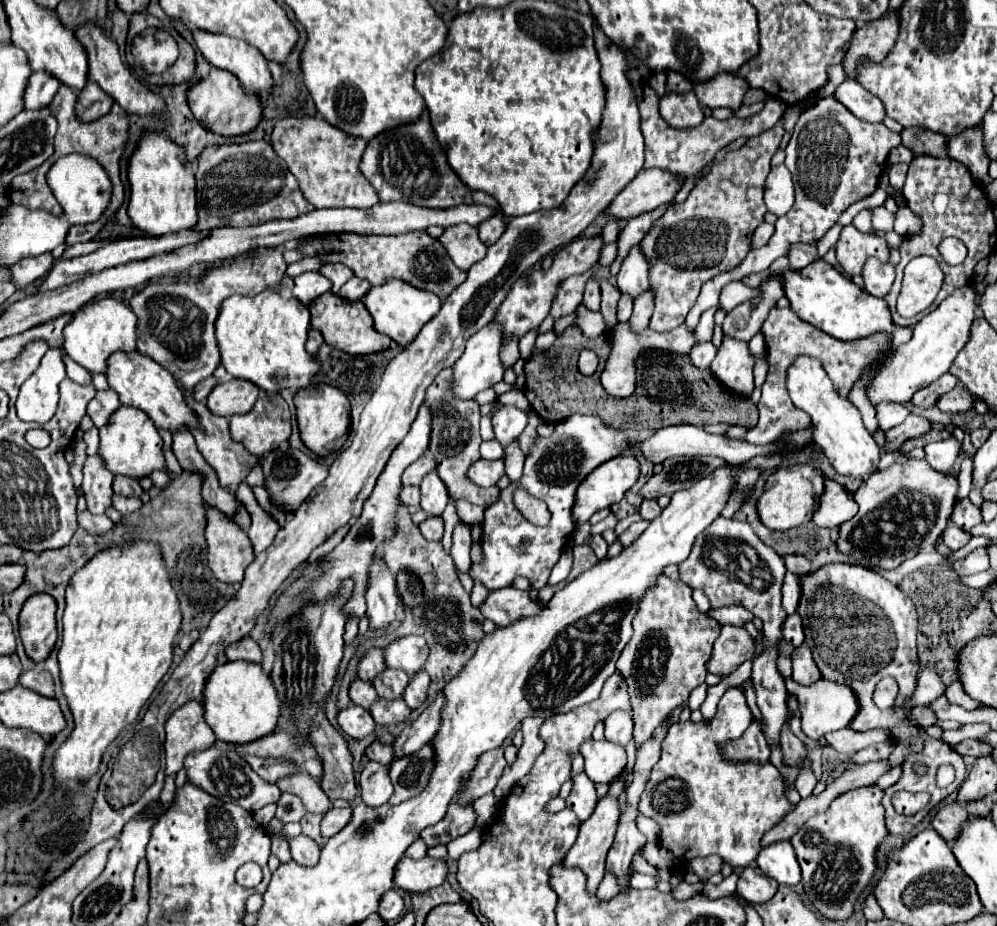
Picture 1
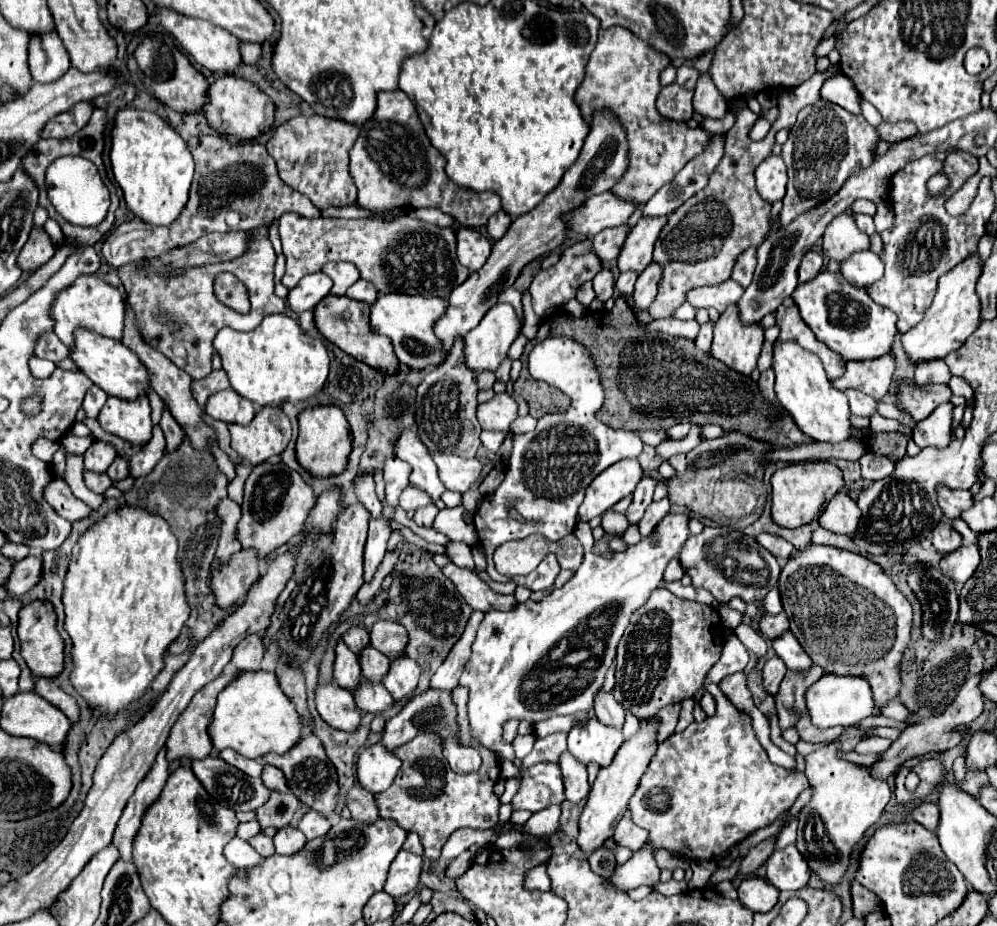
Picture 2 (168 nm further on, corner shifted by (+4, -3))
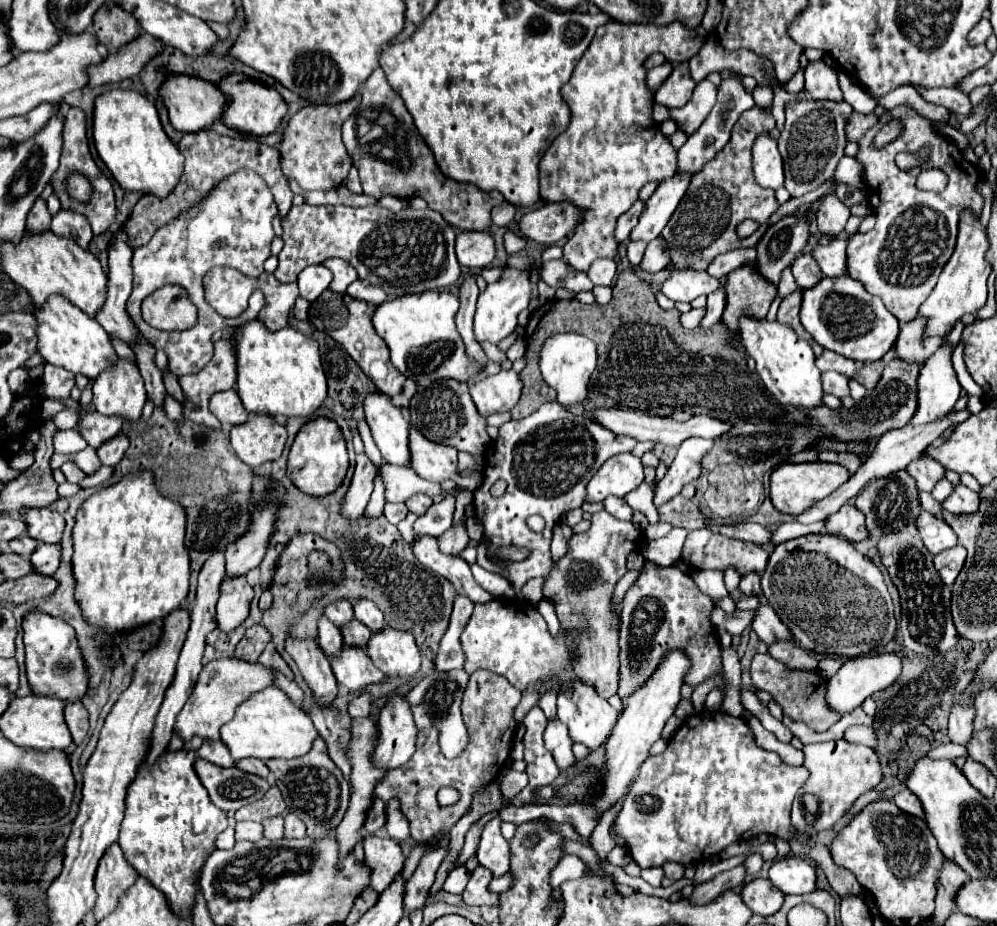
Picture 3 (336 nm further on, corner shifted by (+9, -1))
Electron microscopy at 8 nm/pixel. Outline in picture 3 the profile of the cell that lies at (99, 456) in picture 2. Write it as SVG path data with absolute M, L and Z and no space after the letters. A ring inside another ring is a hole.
M91 410L81 414L81 420L77 422L75 428L87 440L89 446L97 448L103 442L117 436L121 432L121 424L123 418L105 418L103 414L97 414L97 410Z

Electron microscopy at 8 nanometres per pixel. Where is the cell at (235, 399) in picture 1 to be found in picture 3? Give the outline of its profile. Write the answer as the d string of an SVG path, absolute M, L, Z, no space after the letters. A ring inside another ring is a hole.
M233 388L213 394L209 408L227 428L235 424L243 424L249 418L249 412L241 406L241 398L237 398L237 392Z

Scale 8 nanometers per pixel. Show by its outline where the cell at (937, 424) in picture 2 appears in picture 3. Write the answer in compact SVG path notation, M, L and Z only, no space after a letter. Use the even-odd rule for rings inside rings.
M943 338L941 350L923 364L919 380L917 380L917 412L911 418L913 426L927 424L937 420L941 414L953 410L961 386L957 382L953 364L951 364L953 344Z

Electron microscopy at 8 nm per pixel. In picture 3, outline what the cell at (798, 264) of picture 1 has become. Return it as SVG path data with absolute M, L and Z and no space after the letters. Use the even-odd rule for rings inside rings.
M801 254L801 256L793 262L791 270L793 270L793 276L795 276L797 286L803 288L803 290L813 288L813 286L823 278L823 274L821 274L821 270L819 270L819 266L817 266L817 262L813 260L811 254Z

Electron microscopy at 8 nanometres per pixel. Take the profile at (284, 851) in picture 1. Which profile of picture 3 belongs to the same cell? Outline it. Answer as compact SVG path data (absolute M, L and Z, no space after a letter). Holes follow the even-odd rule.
M237 822L235 838L237 840L251 840L257 842L263 836L263 826L257 822Z

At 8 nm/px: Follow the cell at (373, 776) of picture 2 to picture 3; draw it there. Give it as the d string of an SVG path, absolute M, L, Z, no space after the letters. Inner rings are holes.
M405 694L389 696L379 714L379 730L381 738L373 756L379 766L393 770L415 754L415 740L419 730Z

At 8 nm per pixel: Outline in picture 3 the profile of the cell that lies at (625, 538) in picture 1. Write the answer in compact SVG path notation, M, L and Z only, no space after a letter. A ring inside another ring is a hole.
M693 437L685 440L679 446L677 456L675 456L673 464L669 466L665 478L659 480L659 486L657 486L657 492L653 498L655 506L665 504L669 498L679 494L685 484L699 478L699 474L701 474L700 462L713 447L713 443L713 439Z

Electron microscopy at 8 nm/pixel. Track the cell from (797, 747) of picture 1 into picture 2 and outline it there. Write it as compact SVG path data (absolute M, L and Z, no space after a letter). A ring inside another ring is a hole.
M812 666L808 672L790 672L788 670L786 678L780 684L780 692L774 696L774 700L776 700L776 714L778 714L778 722L780 722L780 730L782 732L792 728L792 726L796 726L796 722L800 720L800 716L806 710L804 692L822 674L824 672L818 666Z

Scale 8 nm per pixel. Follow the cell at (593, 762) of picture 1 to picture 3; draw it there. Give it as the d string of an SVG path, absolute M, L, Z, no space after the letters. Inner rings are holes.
M575 678L571 694L559 694L557 696L557 716L563 724L567 724L571 740L581 742L587 748L599 748L605 742L605 738L611 734L619 714L605 698L601 698L597 694L597 690L593 690L593 686Z

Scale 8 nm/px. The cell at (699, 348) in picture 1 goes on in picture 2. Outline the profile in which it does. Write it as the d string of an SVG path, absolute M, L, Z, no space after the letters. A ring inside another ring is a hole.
M714 322L704 324L704 326L700 328L696 340L694 340L694 344L696 344L696 348L698 348L700 352L706 352L706 354L710 352L710 344L712 344L712 326L714 326Z

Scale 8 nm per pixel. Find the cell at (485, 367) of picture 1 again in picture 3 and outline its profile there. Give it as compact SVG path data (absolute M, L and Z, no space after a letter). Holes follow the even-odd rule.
M503 266L501 278L493 284L487 284L485 292L479 294L477 300L477 312L475 312L475 336L479 342L489 340L493 344L497 344L499 340L503 340L507 334L511 334L517 326L517 316L521 310L525 310L531 302L531 274L529 270L519 270L513 266Z

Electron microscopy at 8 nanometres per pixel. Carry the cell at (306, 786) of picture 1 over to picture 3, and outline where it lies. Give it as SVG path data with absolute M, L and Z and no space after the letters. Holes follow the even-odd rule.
M241 758L241 760L235 760L235 766L243 772L249 772L249 774L257 774L261 778L267 778L269 776L269 768L265 766L263 760L259 758Z

